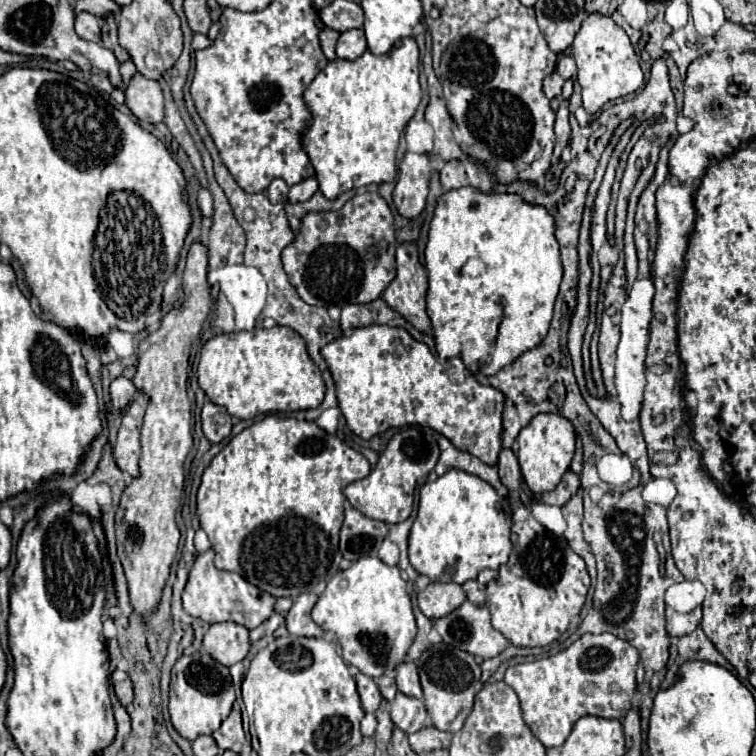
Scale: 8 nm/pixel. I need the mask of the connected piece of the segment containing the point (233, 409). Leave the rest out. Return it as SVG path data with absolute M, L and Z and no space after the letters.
M255 327L251 331L221 333L211 337L199 357L199 387L215 403L239 419L263 413L293 413L315 409L325 395L325 381L311 361L307 345L291 327Z

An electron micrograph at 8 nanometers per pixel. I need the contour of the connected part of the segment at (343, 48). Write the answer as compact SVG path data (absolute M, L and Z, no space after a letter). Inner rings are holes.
M349 29L337 41L337 57L339 59L357 59L367 49L363 29Z

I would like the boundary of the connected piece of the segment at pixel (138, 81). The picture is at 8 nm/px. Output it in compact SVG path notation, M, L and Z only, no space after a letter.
M137 73L127 91L125 91L125 105L131 109L131 113L145 123L161 123L163 121L163 93L157 81L145 79L141 73Z

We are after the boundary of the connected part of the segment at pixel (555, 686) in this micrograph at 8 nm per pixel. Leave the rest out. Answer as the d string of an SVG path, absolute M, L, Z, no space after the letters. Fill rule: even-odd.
M585 633L553 657L509 667L503 681L519 695L523 719L533 735L545 747L557 747L567 739L573 723L585 715L623 721L637 687L637 663L639 653L629 641L611 633Z

